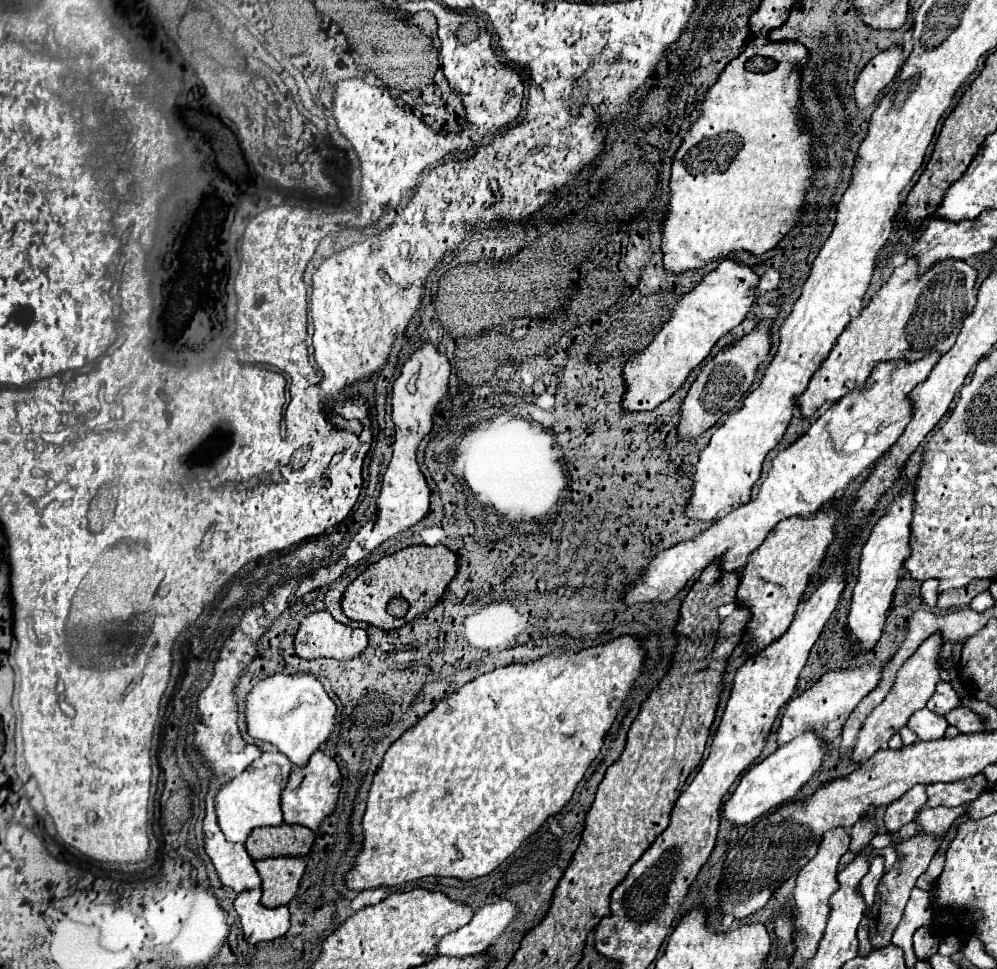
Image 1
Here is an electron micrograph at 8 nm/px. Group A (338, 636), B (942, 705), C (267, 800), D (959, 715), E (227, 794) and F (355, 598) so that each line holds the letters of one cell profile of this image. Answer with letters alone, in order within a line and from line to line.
A
B
C E
D
F

